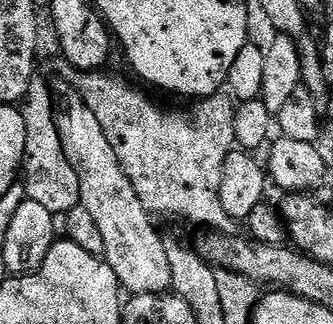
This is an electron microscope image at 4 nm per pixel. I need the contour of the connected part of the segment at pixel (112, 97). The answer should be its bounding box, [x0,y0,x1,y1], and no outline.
[59,63,236,231]

